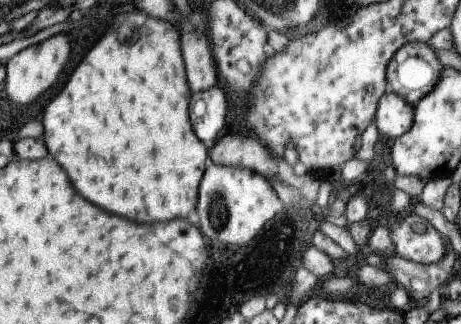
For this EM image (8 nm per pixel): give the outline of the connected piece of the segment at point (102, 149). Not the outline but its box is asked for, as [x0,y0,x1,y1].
[44,20,208,224]

